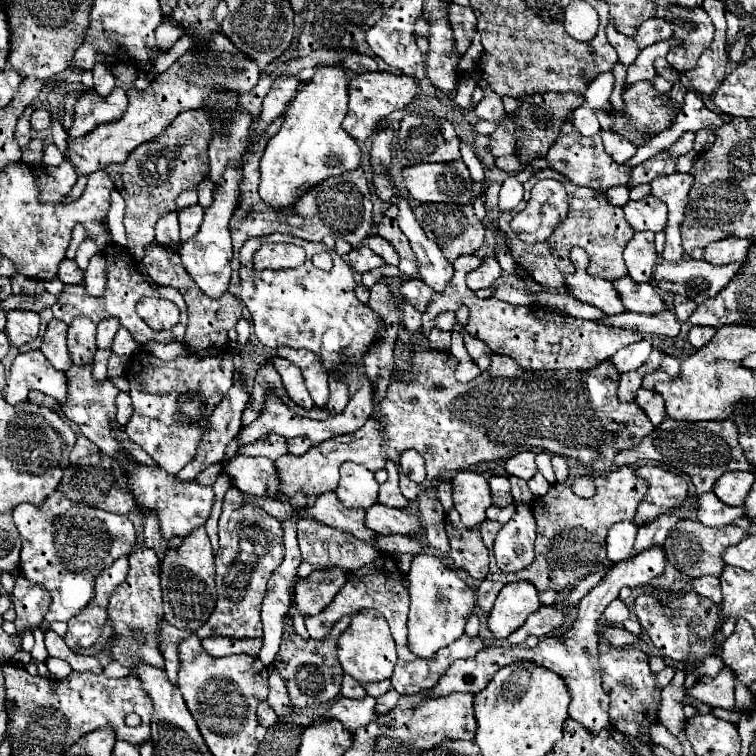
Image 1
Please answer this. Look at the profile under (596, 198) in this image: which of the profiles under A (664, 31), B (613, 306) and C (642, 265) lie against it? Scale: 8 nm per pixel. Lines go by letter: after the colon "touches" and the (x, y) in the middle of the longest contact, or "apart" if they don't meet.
A: apart
B: touches (585, 267)
C: touches (623, 252)

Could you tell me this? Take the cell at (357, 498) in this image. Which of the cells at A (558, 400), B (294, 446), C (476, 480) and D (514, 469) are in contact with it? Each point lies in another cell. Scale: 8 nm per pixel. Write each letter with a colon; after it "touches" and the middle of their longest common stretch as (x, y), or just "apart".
A: touches (355, 463)
B: apart
C: apart
D: apart

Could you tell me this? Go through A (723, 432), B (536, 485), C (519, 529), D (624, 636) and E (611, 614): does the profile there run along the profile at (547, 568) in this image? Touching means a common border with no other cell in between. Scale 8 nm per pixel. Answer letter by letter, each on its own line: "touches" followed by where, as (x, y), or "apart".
A: touches (625, 465)
B: touches (544, 493)
C: touches (534, 547)
D: apart
E: apart

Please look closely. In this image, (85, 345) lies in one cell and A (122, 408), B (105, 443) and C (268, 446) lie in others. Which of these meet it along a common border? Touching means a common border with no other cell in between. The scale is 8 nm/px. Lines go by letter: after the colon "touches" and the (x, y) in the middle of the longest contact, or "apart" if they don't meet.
A: apart
B: touches (82, 366)
C: apart

